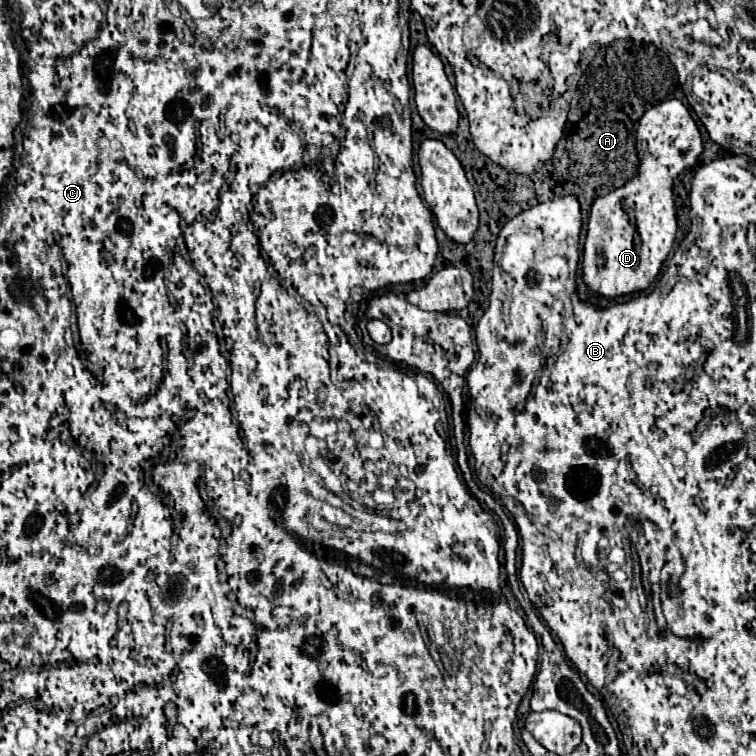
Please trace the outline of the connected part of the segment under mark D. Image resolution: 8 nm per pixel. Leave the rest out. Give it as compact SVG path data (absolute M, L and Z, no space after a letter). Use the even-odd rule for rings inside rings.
M665 100L643 114L637 126L635 146L637 146L637 158L639 158L637 176L633 176L621 188L615 188L609 194L599 196L595 200L595 208L591 210L589 222L587 222L587 240L583 250L583 280L591 294L599 294L605 298L631 294L633 290L645 290L657 276L663 260L671 252L671 246L677 234L673 180L685 168L693 166L697 156L703 150L699 128L695 120L691 118L689 110L679 100Z

